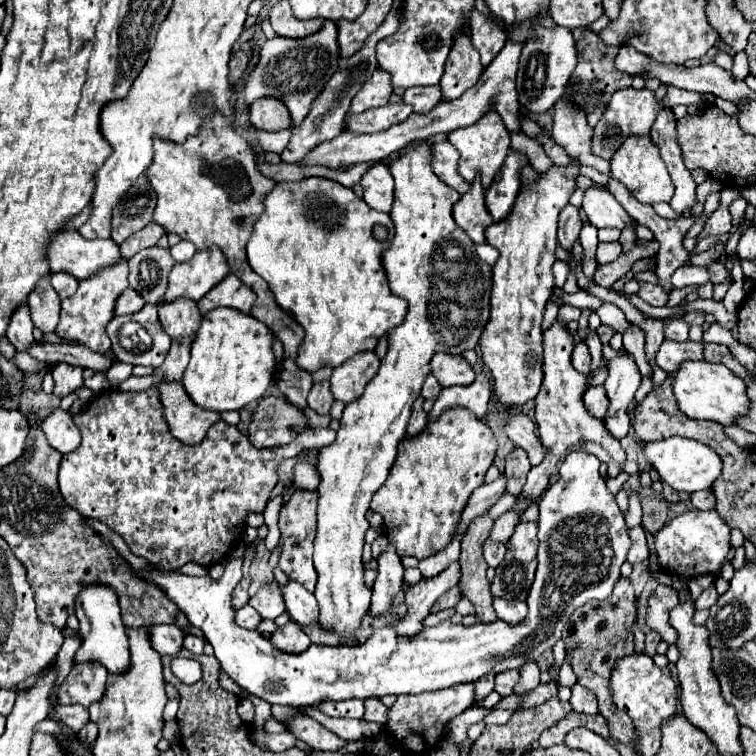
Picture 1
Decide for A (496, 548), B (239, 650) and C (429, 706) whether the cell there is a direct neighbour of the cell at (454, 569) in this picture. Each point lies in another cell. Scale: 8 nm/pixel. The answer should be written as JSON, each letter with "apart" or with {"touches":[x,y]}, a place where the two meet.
{"A":"apart","B":{"touches":[407,635]},"C":"apart"}

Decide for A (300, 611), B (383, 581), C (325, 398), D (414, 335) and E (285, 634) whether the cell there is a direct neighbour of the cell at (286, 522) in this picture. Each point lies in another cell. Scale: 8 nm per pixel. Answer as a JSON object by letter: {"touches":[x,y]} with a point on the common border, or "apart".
{"A":{"touches":[302,585]},"B":"apart","C":"apart","D":{"touches":[314,540]},"E":"apart"}

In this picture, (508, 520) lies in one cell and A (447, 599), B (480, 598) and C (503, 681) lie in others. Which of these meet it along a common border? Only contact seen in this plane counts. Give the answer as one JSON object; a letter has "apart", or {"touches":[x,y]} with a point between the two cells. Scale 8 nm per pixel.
{"A":"apart","B":{"touches":[492,528]},"C":"apart"}

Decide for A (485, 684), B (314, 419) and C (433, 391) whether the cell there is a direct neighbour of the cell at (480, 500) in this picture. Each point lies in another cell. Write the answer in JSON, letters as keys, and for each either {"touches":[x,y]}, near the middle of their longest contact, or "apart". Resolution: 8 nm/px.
{"A":"apart","B":"apart","C":"apart"}

